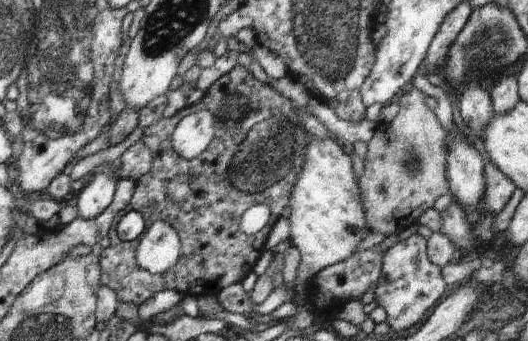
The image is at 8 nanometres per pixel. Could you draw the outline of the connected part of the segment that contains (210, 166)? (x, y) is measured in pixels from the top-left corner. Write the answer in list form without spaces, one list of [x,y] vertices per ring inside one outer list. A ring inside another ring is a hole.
[[[239,64],[217,82],[212,83],[212,87],[206,91],[199,103],[186,105],[172,118],[160,118],[153,125],[144,128],[140,141],[152,152],[153,171],[148,172],[136,182],[131,203],[119,211],[117,219],[132,210],[138,211],[142,215],[146,228],[149,228],[156,220],[169,223],[178,232],[182,245],[181,254],[178,263],[168,271],[167,281],[156,281],[158,275],[150,275],[148,271],[138,265],[135,251],[139,240],[122,242],[117,236],[115,224],[107,235],[110,245],[103,249],[99,257],[99,264],[102,268],[101,287],[106,286],[112,289],[116,293],[119,303],[138,306],[148,297],[162,290],[173,289],[185,296],[217,295],[219,290],[242,282],[253,271],[256,262],[266,250],[265,243],[273,222],[283,214],[285,207],[291,201],[292,188],[296,185],[305,162],[305,153],[311,137],[312,134],[304,126],[302,114],[299,115],[293,108],[291,100],[282,96],[268,84],[254,78],[246,68]],[[199,110],[211,111],[215,116],[215,134],[210,145],[202,154],[187,160],[174,151],[171,144],[172,133],[183,117]],[[180,174],[190,177],[190,191],[186,200],[175,204],[166,199],[165,185],[169,179]],[[256,204],[264,204],[271,209],[270,222],[264,229],[246,239],[246,234],[240,229],[241,215]]]

